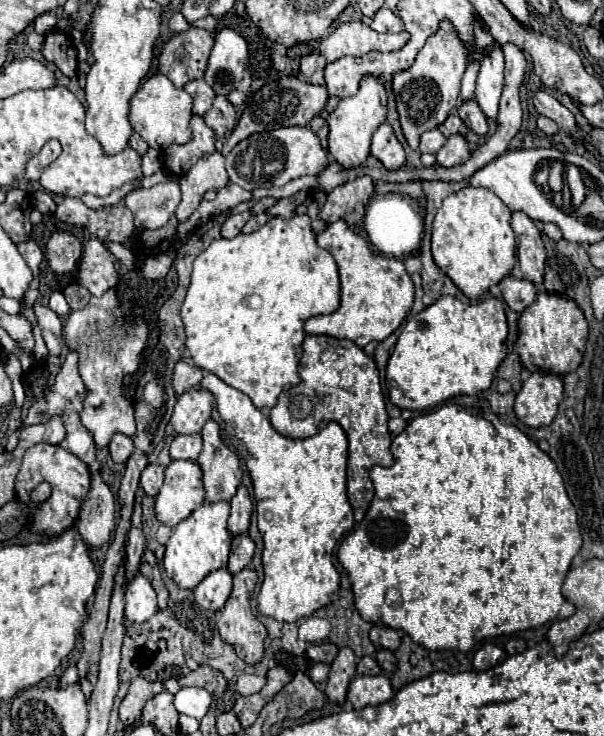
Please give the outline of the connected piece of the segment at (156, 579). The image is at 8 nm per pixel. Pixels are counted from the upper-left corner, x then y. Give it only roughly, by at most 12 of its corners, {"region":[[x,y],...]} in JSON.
{"region":[[146,550],[140,572],[158,594],[158,608],[166,608],[168,590],[162,582],[158,560]]}

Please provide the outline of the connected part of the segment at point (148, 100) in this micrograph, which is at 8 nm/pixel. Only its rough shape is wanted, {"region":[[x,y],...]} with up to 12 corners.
{"region":[[164,74],[130,102],[130,124],[154,150],[192,138],[192,98]]}

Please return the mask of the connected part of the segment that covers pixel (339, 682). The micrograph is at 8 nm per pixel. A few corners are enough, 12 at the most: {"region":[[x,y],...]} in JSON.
{"region":[[340,648],[330,666],[326,696],[344,704],[356,676],[352,648]]}

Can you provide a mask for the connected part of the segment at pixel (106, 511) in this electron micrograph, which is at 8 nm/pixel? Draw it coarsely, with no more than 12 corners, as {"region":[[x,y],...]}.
{"region":[[92,474],[76,526],[94,548],[110,542],[116,498]]}

